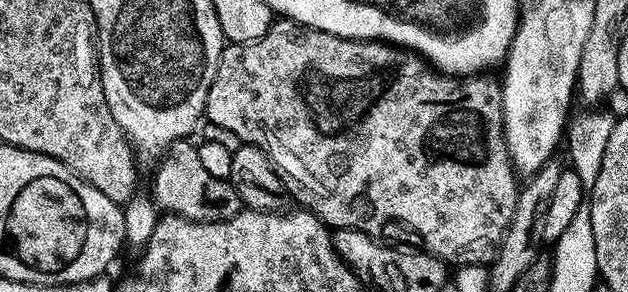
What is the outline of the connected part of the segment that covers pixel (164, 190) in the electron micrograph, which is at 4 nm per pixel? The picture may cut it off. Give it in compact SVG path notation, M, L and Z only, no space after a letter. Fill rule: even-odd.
M181 139L168 146L156 178L152 181L151 200L165 214L185 217L191 221L229 221L242 211L240 192L232 186L231 180L210 175L202 159L198 159L196 145L188 139Z

